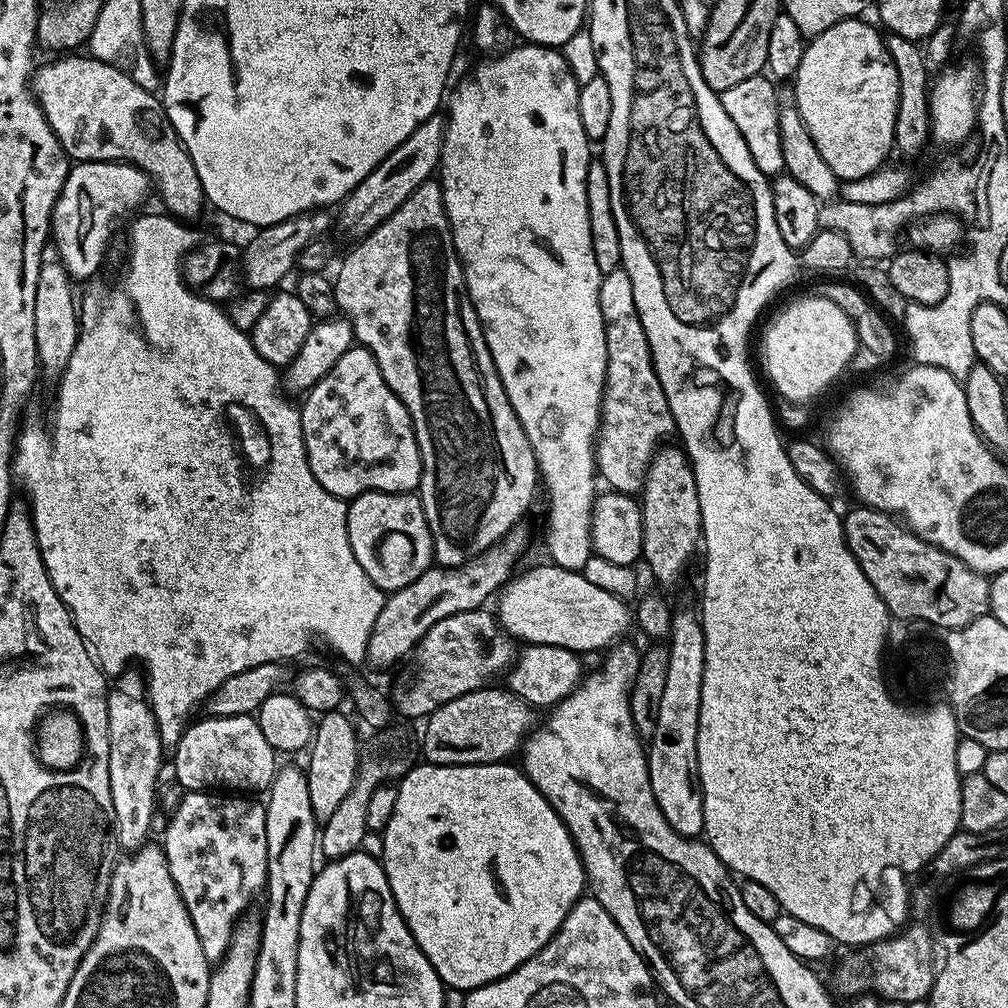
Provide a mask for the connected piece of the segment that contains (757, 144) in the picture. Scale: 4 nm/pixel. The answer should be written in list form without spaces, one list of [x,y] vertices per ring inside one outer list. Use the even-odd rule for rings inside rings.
[[[761,74],[754,78],[745,78],[735,86],[730,86],[730,90],[719,93],[722,110],[726,110],[734,126],[738,126],[738,134],[742,134],[742,142],[746,142],[750,150],[750,158],[754,158],[754,166],[758,166],[758,170],[762,170],[762,174],[769,178],[775,178],[784,172],[780,133],[782,101],[776,97],[775,86],[777,87],[767,75]]]

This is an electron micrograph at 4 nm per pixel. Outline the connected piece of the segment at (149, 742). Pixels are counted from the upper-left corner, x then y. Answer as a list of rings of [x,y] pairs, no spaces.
[[[139,671],[131,672],[115,677],[108,690],[110,798],[114,798],[116,819],[114,839],[128,854],[149,843],[148,831],[152,828],[152,815],[156,812],[156,783],[160,780],[160,763],[166,760],[166,746],[160,741],[158,722],[148,703],[145,677]]]

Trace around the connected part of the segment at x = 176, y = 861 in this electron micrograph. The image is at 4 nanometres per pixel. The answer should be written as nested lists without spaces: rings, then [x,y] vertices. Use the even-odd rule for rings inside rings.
[[[205,790],[187,791],[184,796],[168,820],[162,847],[170,866],[170,878],[174,878],[174,886],[178,886],[182,902],[186,902],[190,922],[194,922],[194,930],[198,934],[198,942],[202,942],[202,954],[206,954],[210,962],[219,962],[230,946],[232,933],[247,913],[244,911],[251,906],[252,899],[259,892],[261,895],[265,891],[268,883],[265,808],[261,801],[256,802],[254,800],[257,799],[240,794]]]

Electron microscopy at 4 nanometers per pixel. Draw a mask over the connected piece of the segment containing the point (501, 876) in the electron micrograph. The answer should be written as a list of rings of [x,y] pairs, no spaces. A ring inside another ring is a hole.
[[[501,762],[499,764],[430,764],[417,763],[409,768],[405,776],[398,781],[396,793],[398,802],[394,802],[394,814],[390,814],[390,822],[384,827],[384,855],[382,863],[384,873],[390,882],[390,890],[394,894],[394,902],[410,930],[414,934],[414,942],[430,958],[430,966],[440,976],[440,981],[449,989],[469,993],[474,988],[481,988],[522,966],[552,938],[562,926],[562,922],[570,914],[572,907],[577,904],[586,892],[586,875],[584,863],[580,860],[580,849],[572,840],[571,833],[562,818],[550,806],[550,802],[530,782],[515,763]]]

